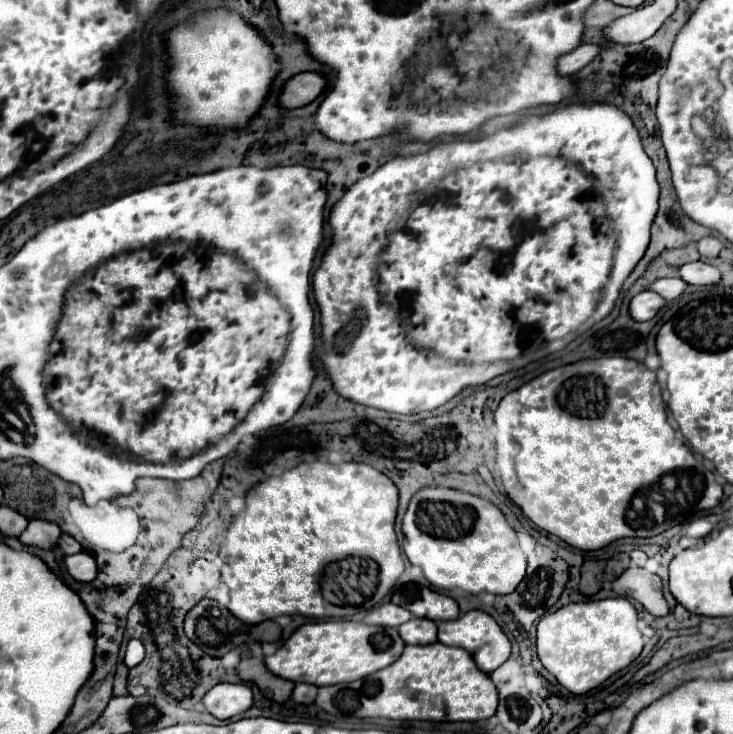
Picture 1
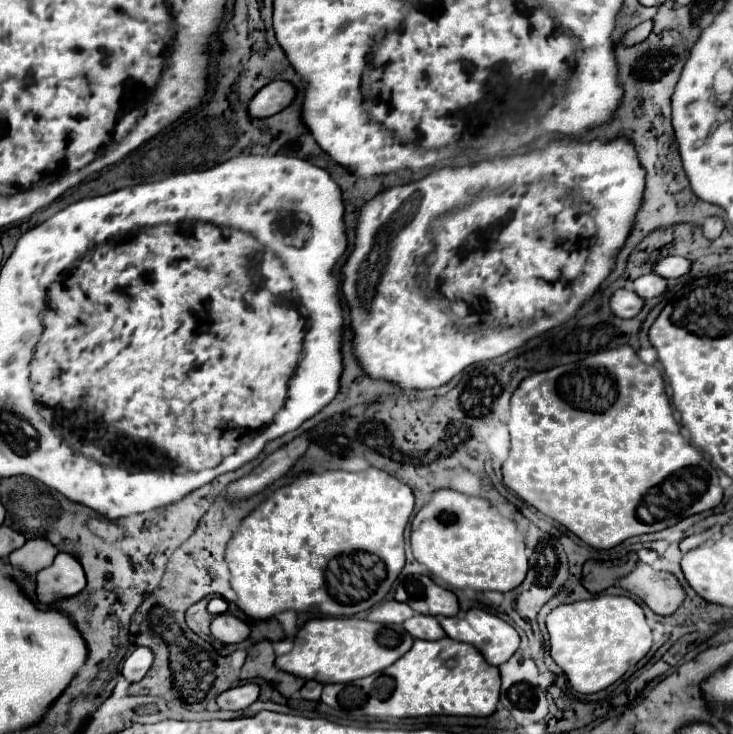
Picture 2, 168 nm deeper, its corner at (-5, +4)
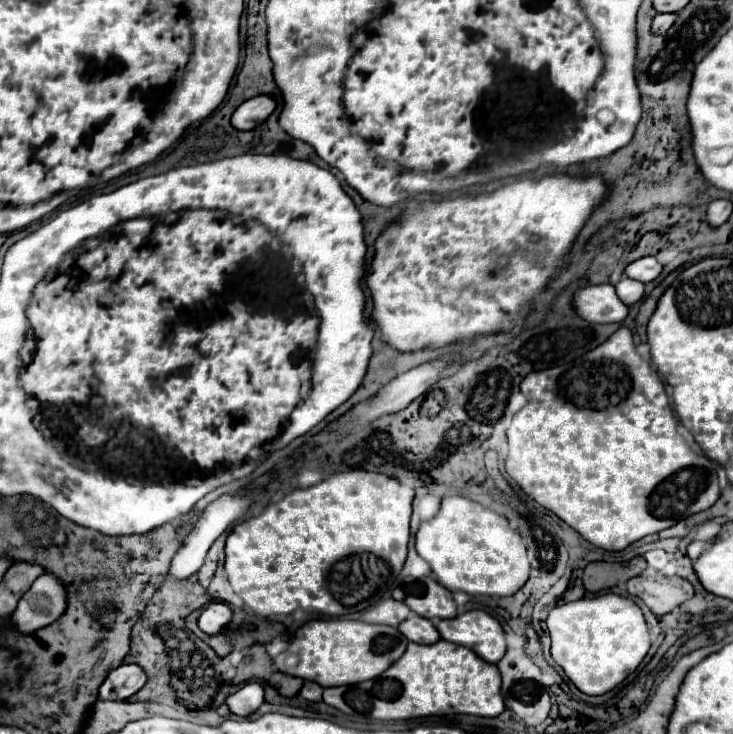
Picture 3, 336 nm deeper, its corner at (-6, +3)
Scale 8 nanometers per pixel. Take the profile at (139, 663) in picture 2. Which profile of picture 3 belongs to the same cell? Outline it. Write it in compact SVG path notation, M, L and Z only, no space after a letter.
M122 664L112 670L98 688L100 700L128 700L146 684L146 674L136 664Z

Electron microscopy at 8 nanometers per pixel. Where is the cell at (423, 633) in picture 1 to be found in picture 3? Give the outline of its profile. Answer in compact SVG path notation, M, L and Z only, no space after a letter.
M416 614L406 618L406 622L400 622L398 630L402 632L402 636L406 636L410 642L416 642L416 644L434 644L440 640L440 634L434 628L434 624L428 618L422 618Z

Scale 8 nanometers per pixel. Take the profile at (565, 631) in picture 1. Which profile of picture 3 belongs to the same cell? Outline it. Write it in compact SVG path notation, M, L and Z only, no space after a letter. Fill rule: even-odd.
M602 594L568 602L548 614L552 638L552 658L574 686L590 696L600 696L616 688L632 674L650 648L650 634L638 604L618 594ZM614 598L614 600L602 600Z

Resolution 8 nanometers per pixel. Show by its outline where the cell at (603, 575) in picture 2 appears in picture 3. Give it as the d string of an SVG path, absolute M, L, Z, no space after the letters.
M642 556L624 562L624 564L608 564L608 562L590 562L584 570L584 588L588 592L600 592L604 588L612 588L620 580L628 580L636 574L642 574L646 570L646 560Z

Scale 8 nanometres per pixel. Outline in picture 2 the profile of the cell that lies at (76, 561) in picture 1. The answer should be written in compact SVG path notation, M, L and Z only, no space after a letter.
M59 553L55 561L37 573L37 595L43 603L53 603L57 597L71 597L87 583L85 569L71 553Z

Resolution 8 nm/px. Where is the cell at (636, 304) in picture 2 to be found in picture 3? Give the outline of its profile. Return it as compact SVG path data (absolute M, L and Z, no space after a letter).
M610 284L586 286L574 294L572 300L576 316L592 324L622 322L628 316L628 306L620 302Z

